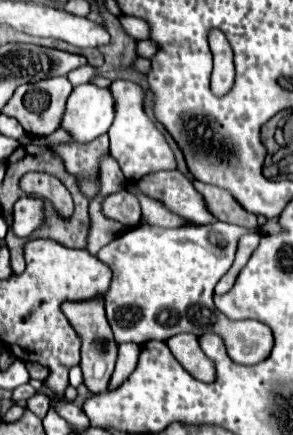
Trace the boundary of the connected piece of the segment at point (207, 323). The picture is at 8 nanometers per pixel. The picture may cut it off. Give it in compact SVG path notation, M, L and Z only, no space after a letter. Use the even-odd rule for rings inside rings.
M222 221L212 225L190 223L178 229L140 225L120 233L100 249L100 261L114 269L112 285L104 297L106 317L114 331L116 343L124 343L118 347L118 361L108 391L118 389L134 371L140 355L138 345L152 339L166 341L168 337L186 331L196 337L212 331L220 333L224 337L228 355L244 365L254 365L268 357L274 345L270 327L258 321L230 321L214 307L212 301L214 285L234 261L238 239L248 233L260 231Z

